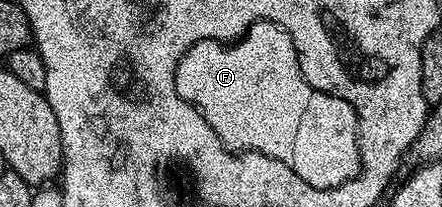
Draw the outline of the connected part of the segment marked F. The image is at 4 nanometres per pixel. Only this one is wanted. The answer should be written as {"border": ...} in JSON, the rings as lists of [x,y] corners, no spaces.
{"border":[[[256,22],[240,38],[230,42],[199,40],[175,68],[175,88],[211,124],[215,136],[234,152],[271,156],[291,168],[317,190],[333,190],[361,172],[361,135],[357,109],[334,94],[313,90],[305,82],[293,53],[293,41],[278,22]]]}

